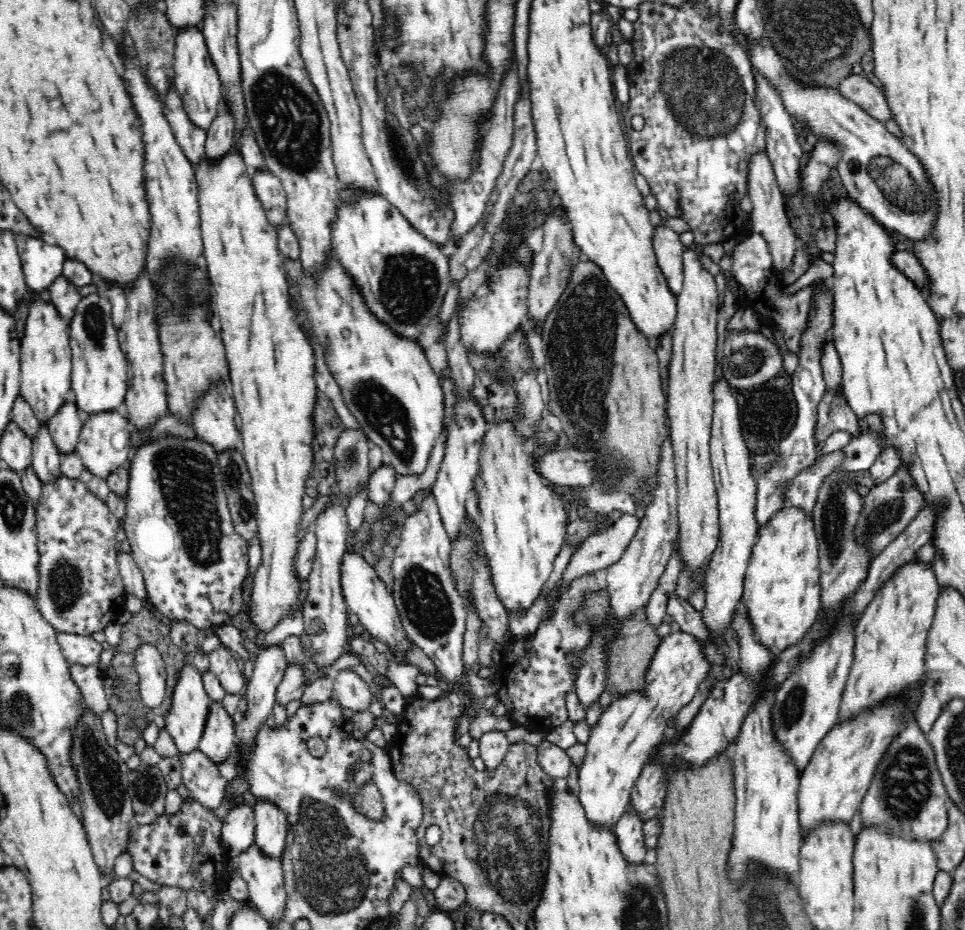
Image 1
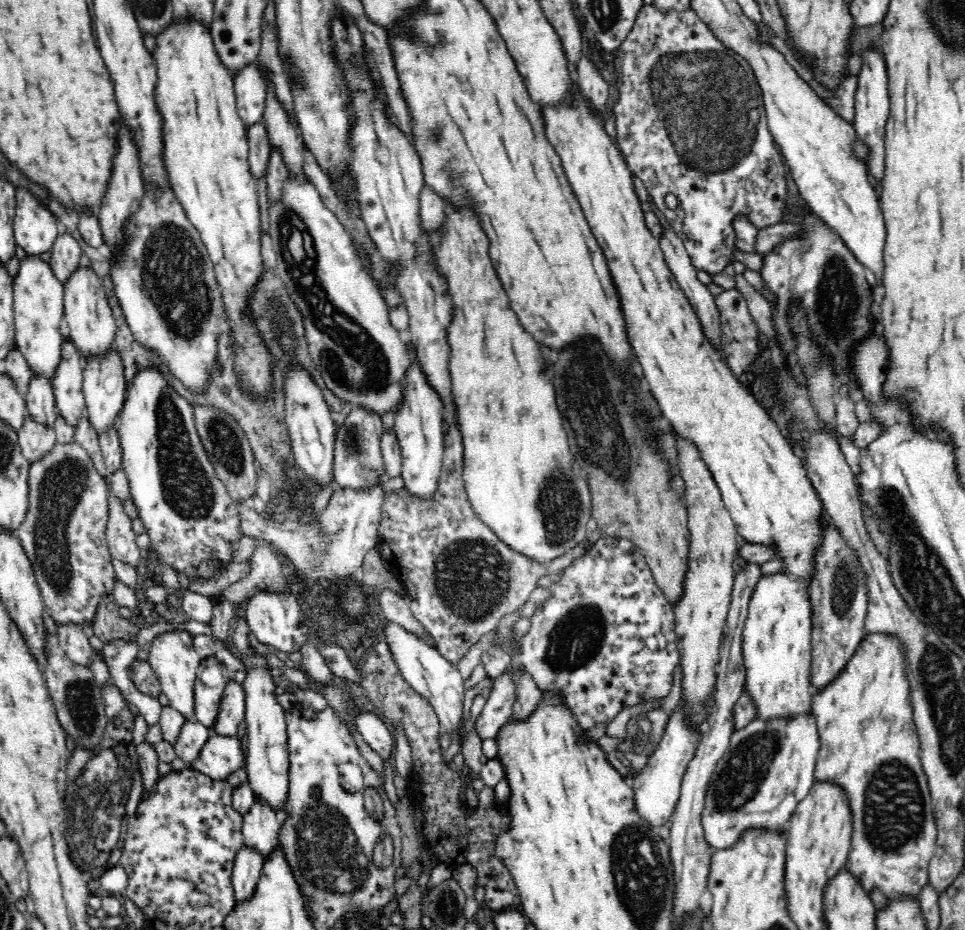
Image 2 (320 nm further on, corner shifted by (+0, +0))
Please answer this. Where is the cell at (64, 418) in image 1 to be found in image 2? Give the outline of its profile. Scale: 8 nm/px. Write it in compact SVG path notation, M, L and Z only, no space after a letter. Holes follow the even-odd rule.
M64 336L62 344L62 360L52 380L57 412L68 426L76 429L85 414L85 398L83 395L84 363L79 351Z

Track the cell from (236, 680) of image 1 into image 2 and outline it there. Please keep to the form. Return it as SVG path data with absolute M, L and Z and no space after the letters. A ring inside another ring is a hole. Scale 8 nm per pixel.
M230 679L227 683L220 704L220 716L213 732L234 736L245 716L246 694L243 684L238 684L234 679Z

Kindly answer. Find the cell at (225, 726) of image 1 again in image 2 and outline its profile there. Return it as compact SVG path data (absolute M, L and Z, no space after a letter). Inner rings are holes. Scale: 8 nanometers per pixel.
M216 656L204 658L198 667L195 680L194 720L212 733L220 716L222 695L229 680L226 665Z

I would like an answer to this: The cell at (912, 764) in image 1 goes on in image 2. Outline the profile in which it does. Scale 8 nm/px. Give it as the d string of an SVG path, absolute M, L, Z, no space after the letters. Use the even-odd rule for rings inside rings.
M868 632L855 646L846 666L824 688L814 691L811 700L820 733L814 778L840 783L852 809L854 832L846 869L860 879L868 894L878 890L886 898L892 893L919 896L922 886L929 880L927 868L937 842L936 817L926 771L920 760L920 739L913 719L911 685L906 668L908 647L896 633Z

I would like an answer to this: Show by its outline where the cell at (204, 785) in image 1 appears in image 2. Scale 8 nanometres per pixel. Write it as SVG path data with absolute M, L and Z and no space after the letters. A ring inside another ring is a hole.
M186 721L180 732L178 742L174 744L177 757L190 764L200 756L200 752L212 732L201 726L197 721Z

